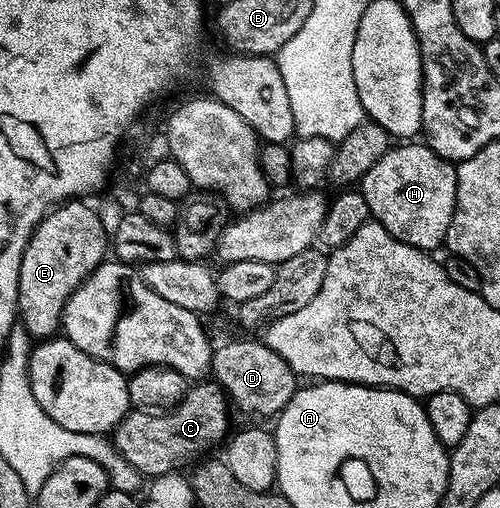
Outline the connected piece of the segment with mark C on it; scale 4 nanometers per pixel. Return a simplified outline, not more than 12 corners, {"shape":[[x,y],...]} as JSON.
{"shape":[[193,384],[170,410],[129,411],[110,440],[141,478],[229,436],[228,395]]}

